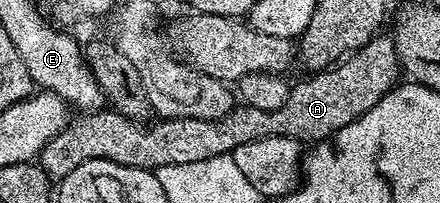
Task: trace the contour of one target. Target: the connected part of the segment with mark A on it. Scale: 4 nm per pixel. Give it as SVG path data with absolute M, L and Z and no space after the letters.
M376 35L361 49L349 53L331 68L313 72L304 77L305 81L300 81L297 85L293 84L288 90L286 103L282 103L282 107L278 107L274 111L261 111L259 107L250 107L240 103L228 114L222 115L221 118L166 118L164 120L152 119L147 123L132 121L115 111L88 111L77 116L80 117L77 121L76 118L69 120L64 130L58 135L54 135L54 139L50 139L50 143L46 143L44 149L40 150L38 154L38 164L52 179L70 175L70 171L74 171L74 167L78 167L90 159L106 159L135 169L161 171L160 169L168 169L171 165L187 167L190 163L198 163L201 159L231 155L238 147L242 147L242 143L254 143L258 139L266 139L267 137L289 137L301 143L327 141L329 137L342 131L342 127L346 127L346 123L354 123L354 119L366 115L366 111L370 111L370 107L377 105L389 91L396 88L398 84L396 76L401 76L402 73L400 60L396 54L396 42L391 36L382 36Z

